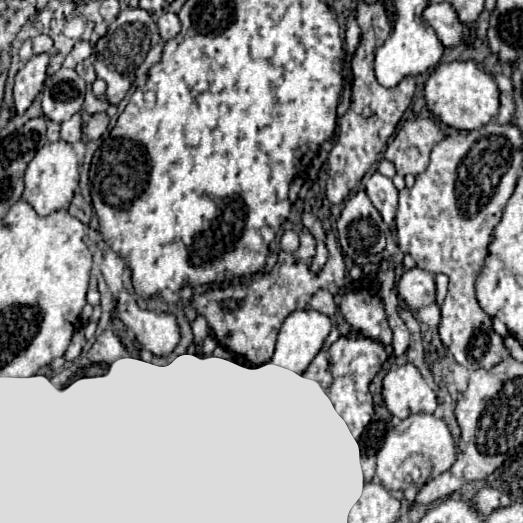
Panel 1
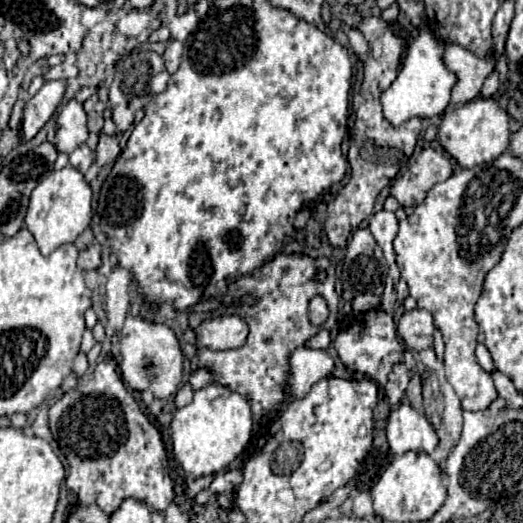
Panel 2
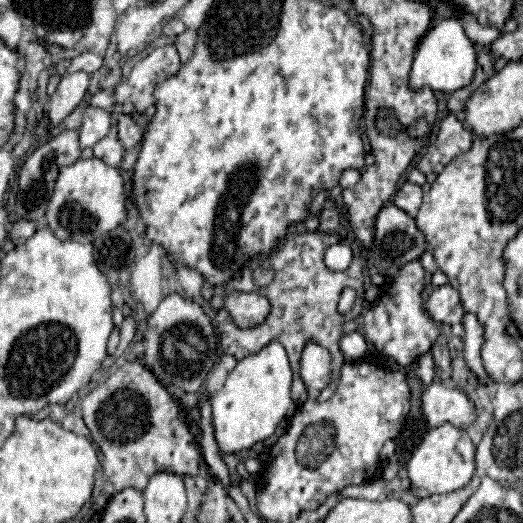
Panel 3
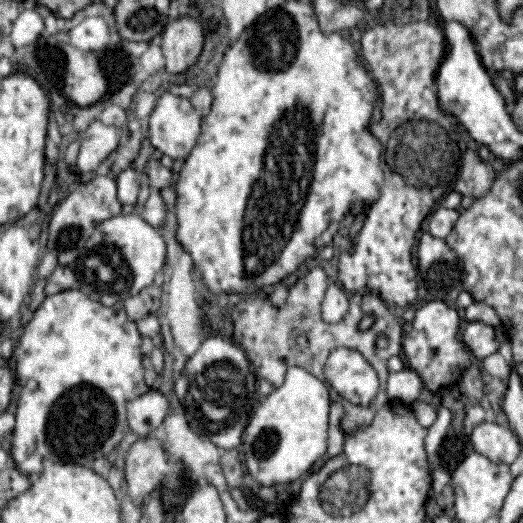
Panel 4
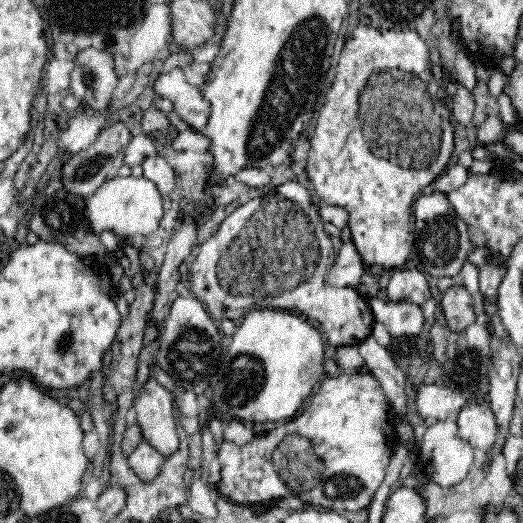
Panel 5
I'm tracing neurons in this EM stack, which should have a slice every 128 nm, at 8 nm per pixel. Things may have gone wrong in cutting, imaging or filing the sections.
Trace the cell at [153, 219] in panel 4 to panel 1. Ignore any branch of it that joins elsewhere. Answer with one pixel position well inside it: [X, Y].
[70, 131]

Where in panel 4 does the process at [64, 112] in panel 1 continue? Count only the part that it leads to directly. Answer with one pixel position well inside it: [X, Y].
[127, 185]

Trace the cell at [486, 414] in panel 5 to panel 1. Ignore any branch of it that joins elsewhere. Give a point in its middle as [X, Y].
[405, 391]

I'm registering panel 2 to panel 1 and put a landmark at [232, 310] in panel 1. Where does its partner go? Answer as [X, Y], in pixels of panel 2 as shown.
[229, 343]

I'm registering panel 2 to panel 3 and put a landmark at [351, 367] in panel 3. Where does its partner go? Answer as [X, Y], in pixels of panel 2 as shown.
[321, 388]

